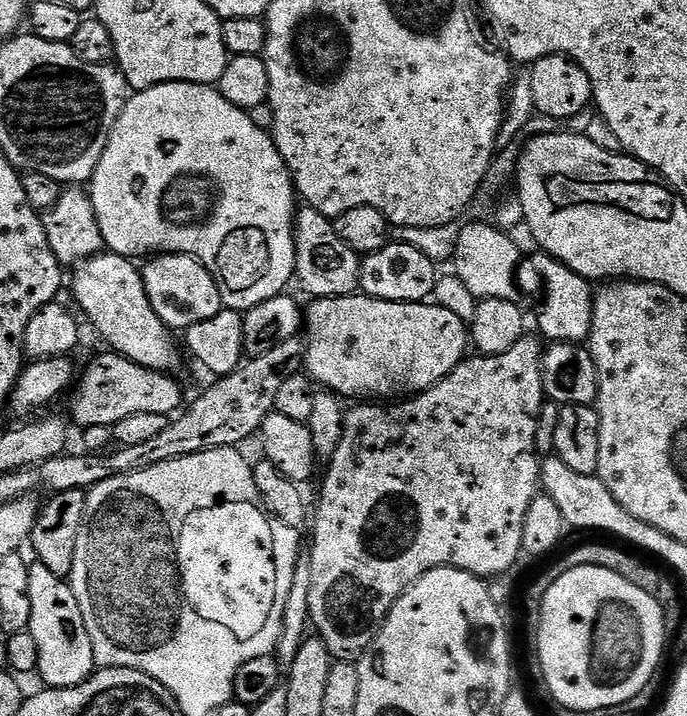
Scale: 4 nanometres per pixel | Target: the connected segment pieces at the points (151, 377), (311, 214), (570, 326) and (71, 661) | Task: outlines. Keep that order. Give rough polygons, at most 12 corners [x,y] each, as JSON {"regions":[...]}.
{"regions":[[[111,350],[79,377],[73,425],[171,417],[180,384]],[[304,206],[295,283],[308,298],[350,296],[360,262],[336,225]],[[539,250],[516,267],[539,335],[580,344],[594,288]],[[29,563],[36,672],[73,688],[97,667],[65,577]]]}

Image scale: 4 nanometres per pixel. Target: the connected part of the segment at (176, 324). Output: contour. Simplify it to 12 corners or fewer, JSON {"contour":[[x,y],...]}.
{"contour":[[157,254],[142,271],[167,328],[214,318],[218,286],[196,257]]}

